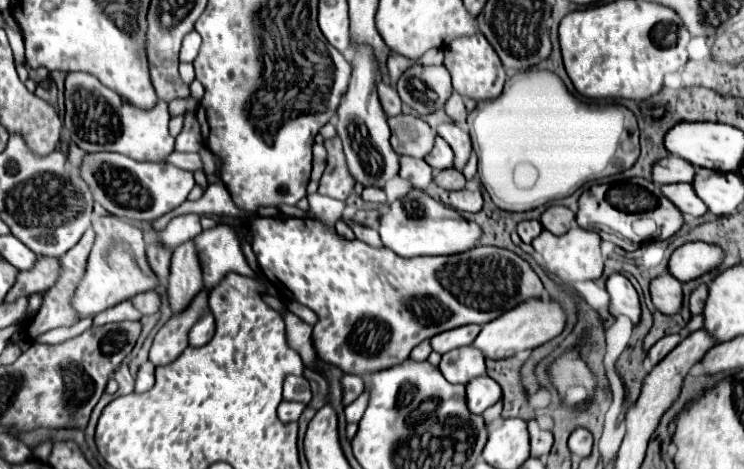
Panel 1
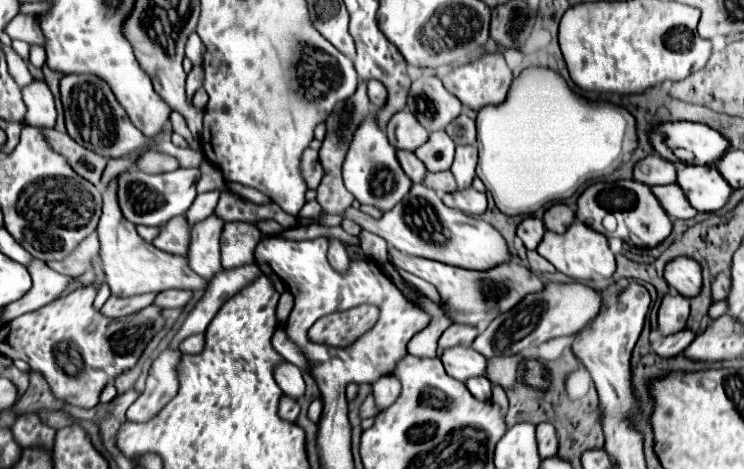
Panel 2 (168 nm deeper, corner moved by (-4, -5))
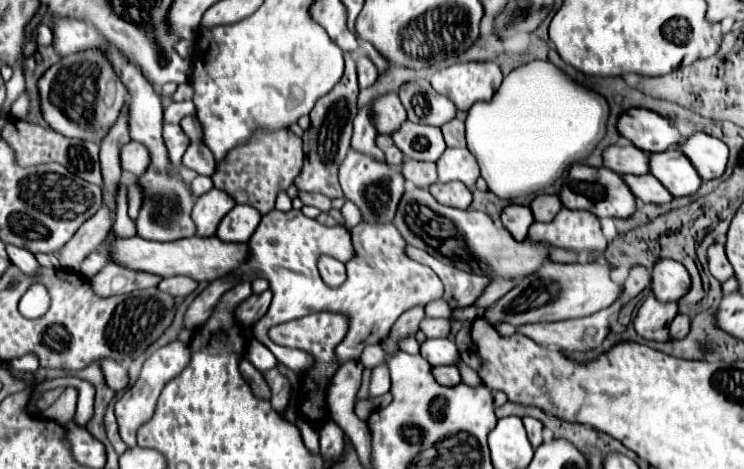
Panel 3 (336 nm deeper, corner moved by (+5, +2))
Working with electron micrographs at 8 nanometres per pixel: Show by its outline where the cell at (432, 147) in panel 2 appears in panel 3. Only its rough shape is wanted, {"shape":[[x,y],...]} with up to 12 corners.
{"shape":[[405,121],[391,137],[415,161],[445,151],[439,127]]}

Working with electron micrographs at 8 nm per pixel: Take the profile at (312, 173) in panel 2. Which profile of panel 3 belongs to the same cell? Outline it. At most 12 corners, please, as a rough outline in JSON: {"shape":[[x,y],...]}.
{"shape":[[291,129],[253,133],[213,183],[261,215],[301,173]]}

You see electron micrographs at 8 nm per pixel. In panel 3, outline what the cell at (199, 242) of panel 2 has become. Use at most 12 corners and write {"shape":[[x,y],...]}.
{"shape":[[221,189],[203,193],[193,207],[197,235],[215,235],[237,203]]}

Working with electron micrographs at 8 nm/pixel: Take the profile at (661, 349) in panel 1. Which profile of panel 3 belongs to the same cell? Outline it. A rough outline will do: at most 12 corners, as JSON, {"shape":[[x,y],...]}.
{"shape":[[677,315],[671,321],[671,337],[681,339],[689,333],[691,319]]}

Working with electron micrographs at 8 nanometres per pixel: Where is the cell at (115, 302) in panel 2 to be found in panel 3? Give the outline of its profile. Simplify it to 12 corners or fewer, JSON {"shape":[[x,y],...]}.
{"shape":[[109,261],[93,279],[97,295],[111,297],[155,287],[161,277]]}

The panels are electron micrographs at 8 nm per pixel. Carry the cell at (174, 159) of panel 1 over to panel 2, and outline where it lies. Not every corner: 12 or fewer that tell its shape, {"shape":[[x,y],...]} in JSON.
{"shape":[[146,152],[138,170],[160,174],[178,170],[176,158],[160,152]]}

